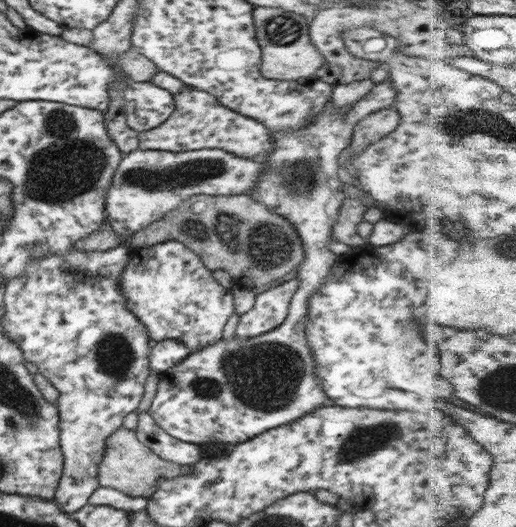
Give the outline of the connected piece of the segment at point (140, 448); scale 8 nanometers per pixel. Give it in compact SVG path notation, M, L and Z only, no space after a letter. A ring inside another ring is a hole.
M121 425L105 440L104 454L97 464L96 478L98 487L110 487L132 498L147 498L156 490L159 479L173 479L180 471L181 466L155 455L136 438L133 429L125 429Z

